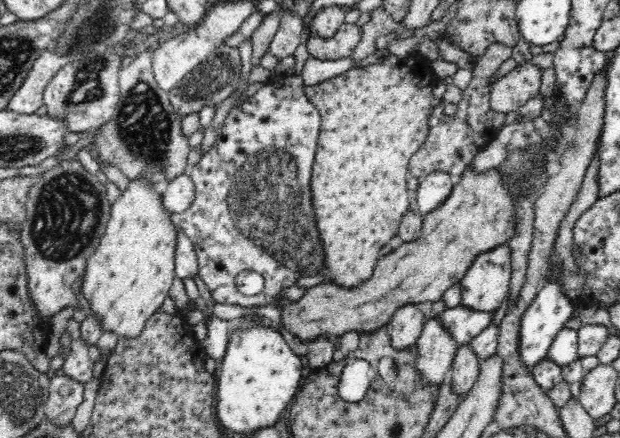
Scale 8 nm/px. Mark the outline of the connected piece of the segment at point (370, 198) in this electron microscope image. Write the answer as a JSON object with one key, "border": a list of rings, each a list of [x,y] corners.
{"border":[[[416,52],[402,59],[394,54],[389,54],[382,63],[354,68],[332,79],[305,88],[305,94],[307,94],[309,101],[313,102],[313,105],[319,112],[319,116],[321,116],[321,131],[318,137],[316,157],[311,173],[311,192],[313,192],[311,198],[313,198],[317,233],[321,236],[321,248],[325,248],[325,274],[329,276],[328,281],[345,288],[352,288],[359,285],[362,281],[369,279],[379,260],[378,251],[383,245],[387,245],[398,233],[401,220],[410,211],[409,197],[412,193],[407,188],[409,161],[413,153],[425,143],[427,135],[429,135],[429,116],[432,113],[432,103],[435,102],[433,87],[440,81],[441,79],[435,76],[432,62]]]}

